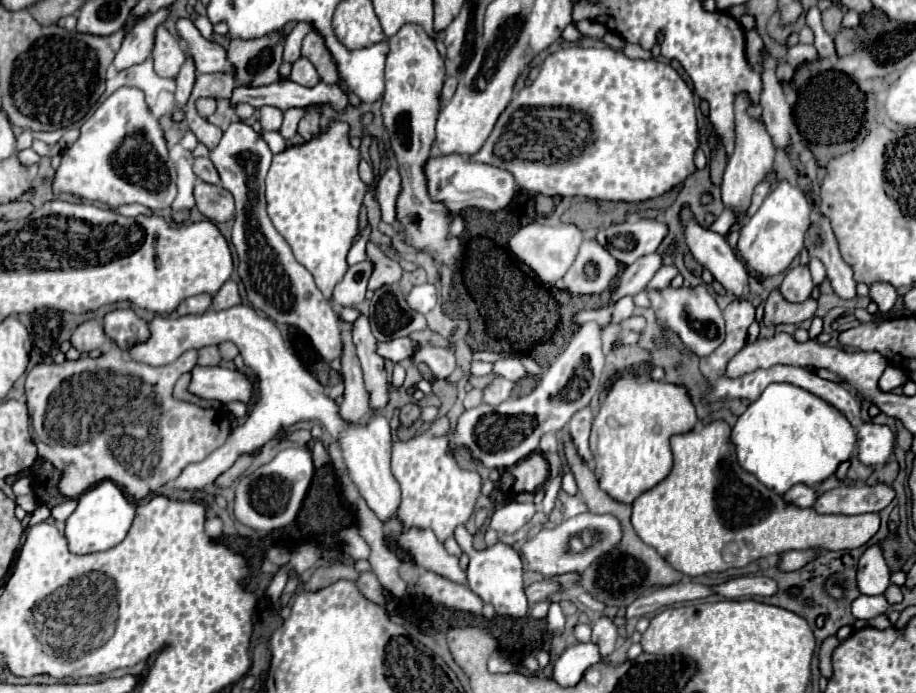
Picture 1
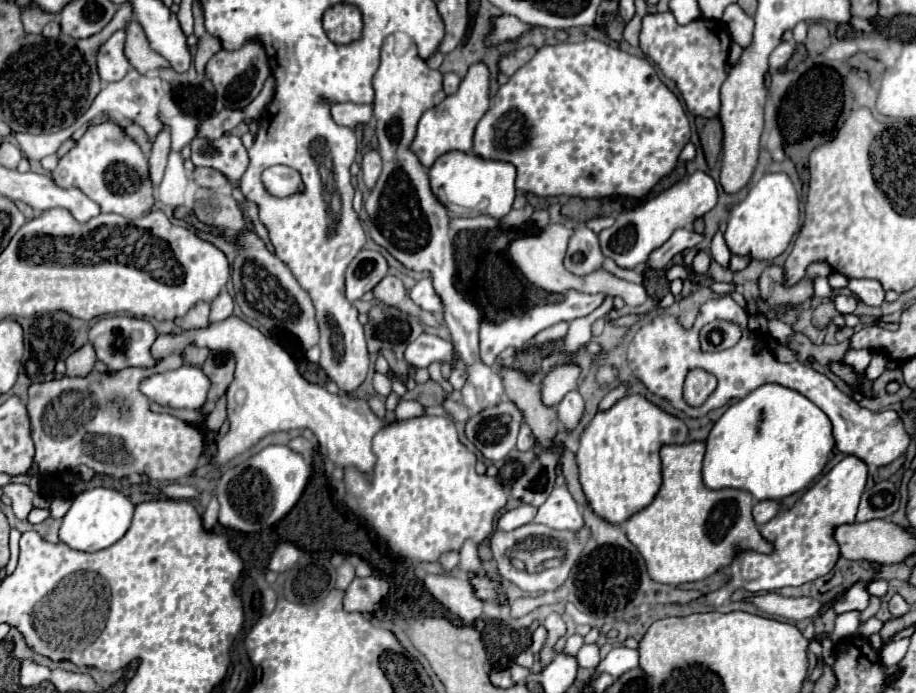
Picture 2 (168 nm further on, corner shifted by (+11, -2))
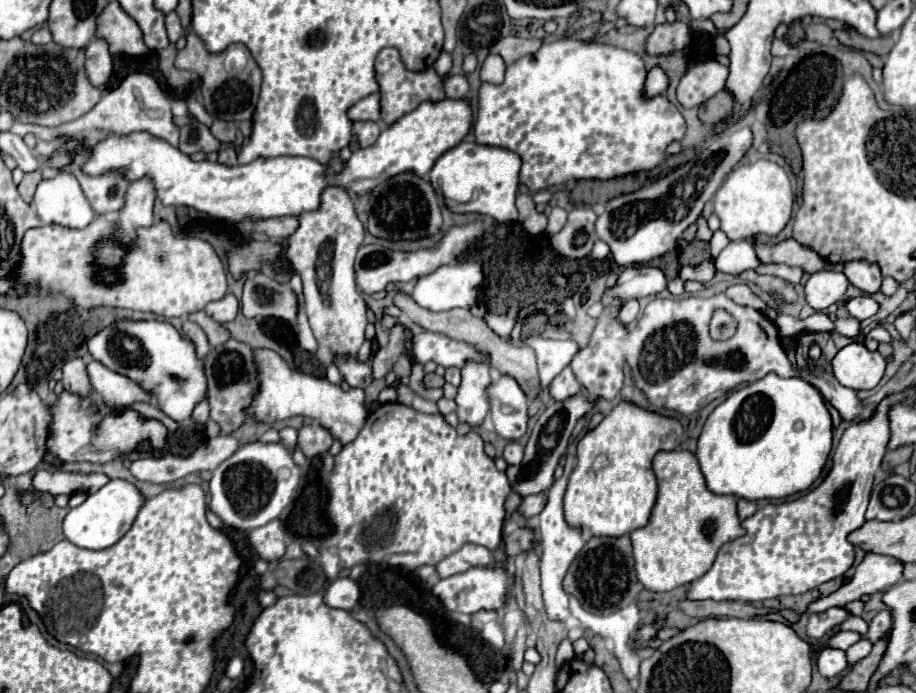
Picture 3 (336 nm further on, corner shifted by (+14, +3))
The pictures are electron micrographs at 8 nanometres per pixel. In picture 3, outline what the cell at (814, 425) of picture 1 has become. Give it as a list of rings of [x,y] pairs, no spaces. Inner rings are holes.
[[[768,373],[766,377],[754,381],[754,383],[746,383],[744,387],[740,387],[738,391],[734,391],[726,401],[722,401],[712,413],[710,417],[706,419],[704,423],[704,429],[698,437],[698,451],[696,451],[696,457],[698,457],[698,463],[700,463],[700,469],[706,477],[706,483],[708,483],[708,489],[714,491],[714,493],[720,493],[720,495],[736,495],[736,497],[742,497],[742,499],[748,499],[748,501],[758,501],[758,499],[782,499],[782,497],[788,497],[788,495],[794,495],[794,493],[800,493],[800,491],[806,491],[822,473],[826,461],[828,461],[828,455],[830,455],[830,449],[832,449],[832,417],[830,417],[830,411],[820,395],[820,391],[810,385],[808,381],[800,379],[800,377],[778,377],[776,373]]]

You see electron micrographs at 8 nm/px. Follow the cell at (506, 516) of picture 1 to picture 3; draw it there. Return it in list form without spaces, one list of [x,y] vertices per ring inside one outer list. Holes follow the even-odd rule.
[[[546,493],[544,495],[528,495],[528,497],[522,499],[522,505],[518,507],[518,511],[524,517],[532,519],[532,517],[536,517],[544,509],[544,503],[546,503]]]

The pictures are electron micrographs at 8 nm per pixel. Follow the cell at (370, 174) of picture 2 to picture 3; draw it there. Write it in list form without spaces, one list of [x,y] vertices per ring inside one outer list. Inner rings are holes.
[[[356,121],[354,123],[354,133],[358,135],[358,143],[360,147],[370,147],[372,143],[376,143],[378,135],[380,135],[380,123],[374,121]]]

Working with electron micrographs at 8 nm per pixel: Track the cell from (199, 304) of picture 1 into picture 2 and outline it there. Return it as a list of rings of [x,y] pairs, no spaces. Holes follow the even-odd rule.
[[[199,302],[195,304],[195,308],[191,308],[191,312],[187,312],[181,318],[175,318],[175,324],[181,330],[191,330],[191,328],[205,328],[209,324],[209,304],[207,302]]]

